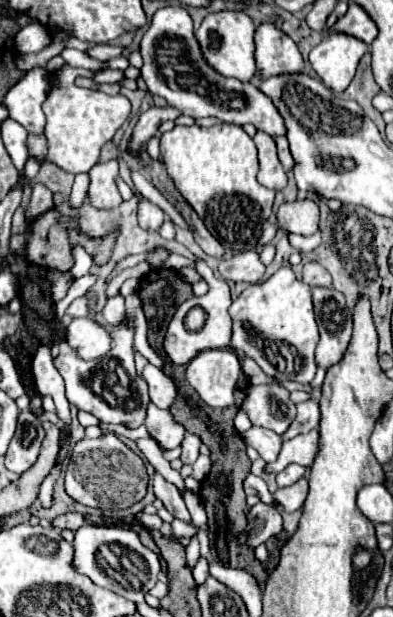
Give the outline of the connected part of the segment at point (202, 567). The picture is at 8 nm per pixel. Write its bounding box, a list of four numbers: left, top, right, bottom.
[192,557,208,585]

